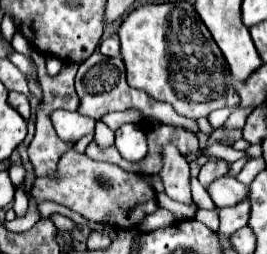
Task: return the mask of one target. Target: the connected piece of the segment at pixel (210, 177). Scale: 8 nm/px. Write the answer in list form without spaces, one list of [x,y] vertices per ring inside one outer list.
[[[218,161],[218,163],[206,163],[202,165],[200,169],[200,175],[198,175],[198,181],[204,185],[204,189],[218,177],[224,177],[228,173],[228,163],[224,161]]]

